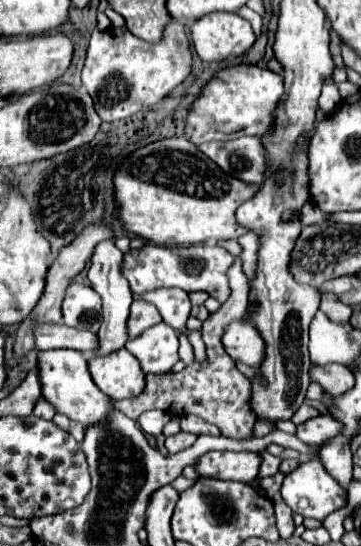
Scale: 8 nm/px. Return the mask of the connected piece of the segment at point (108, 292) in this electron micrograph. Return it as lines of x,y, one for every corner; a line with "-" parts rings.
102,241
96,245
94,255
90,259
90,269
88,269
88,279
92,283
92,287
100,293
102,297
102,311
104,311
104,321
102,327
98,331
98,349
94,349
94,355
110,355
118,349
124,347
124,343
128,341
126,337
126,317
130,313
130,305
132,305
132,293
130,287
126,285
126,279
120,275
120,263
122,263
122,251
114,245
114,241

